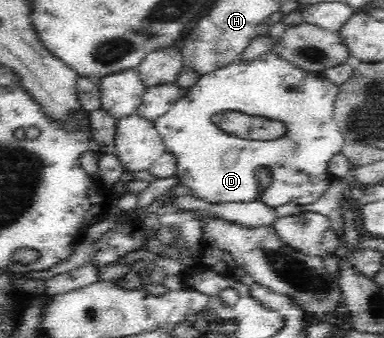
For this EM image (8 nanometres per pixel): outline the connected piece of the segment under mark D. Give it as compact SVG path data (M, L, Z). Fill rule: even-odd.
M268 52L250 63L235 62L218 68L206 75L201 75L194 86L189 88L185 97L176 101L166 114L156 118L155 127L164 139L166 152L176 155L176 175L182 177L180 186L192 191L192 196L204 200L209 204L222 202L262 202L273 207L289 203L308 205L320 199L332 184L334 179L326 168L326 163L332 155L338 154L345 143L345 136L340 132L334 121L334 105L338 96L339 86L330 83L321 74L302 71L292 64L282 61L282 58ZM231 110L256 114L282 122L287 129L284 137L276 140L250 140L240 136L230 135L222 131L218 124L214 124L214 114ZM260 164L274 164L262 166L270 171L270 186L262 188L256 170Z

